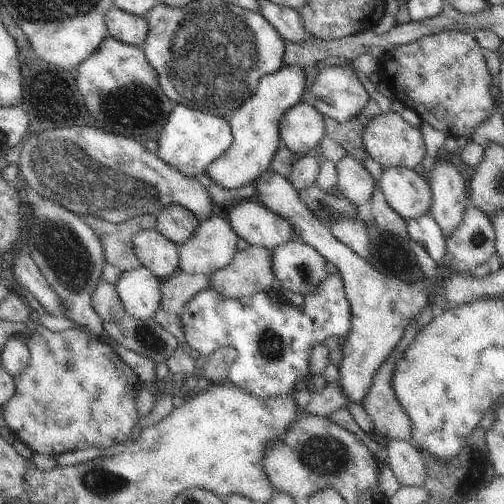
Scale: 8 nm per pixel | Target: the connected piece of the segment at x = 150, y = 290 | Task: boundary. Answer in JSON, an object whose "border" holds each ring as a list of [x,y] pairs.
{"border":[[[141,264],[135,269],[121,271],[115,285],[126,313],[132,315],[134,318],[142,320],[155,316],[155,310],[160,306],[162,284],[158,281],[158,277],[149,268],[146,268]]]}

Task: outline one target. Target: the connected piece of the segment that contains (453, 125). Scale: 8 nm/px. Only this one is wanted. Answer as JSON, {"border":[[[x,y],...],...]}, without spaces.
{"border":[[[441,30],[439,33],[423,36],[416,42],[400,45],[384,53],[378,58],[377,70],[377,78],[391,90],[394,98],[414,109],[422,122],[428,122],[432,128],[450,137],[472,135],[495,111],[495,99],[490,93],[492,77],[484,61],[482,47],[472,33]]]}

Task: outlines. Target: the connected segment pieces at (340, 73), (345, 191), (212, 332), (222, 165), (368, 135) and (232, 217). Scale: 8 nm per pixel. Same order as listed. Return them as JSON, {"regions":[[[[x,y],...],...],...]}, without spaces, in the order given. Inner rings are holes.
{"regions":[[[[342,67],[321,70],[308,93],[308,103],[323,116],[348,122],[358,117],[371,97],[353,72]]],[[[350,155],[336,163],[336,170],[336,191],[358,206],[369,203],[374,192],[374,183],[368,170]]],[[[329,274],[317,287],[317,292],[305,296],[303,309],[298,310],[293,304],[271,298],[267,291],[251,297],[228,298],[216,289],[208,286],[197,292],[184,306],[180,315],[181,329],[188,350],[196,350],[201,360],[208,358],[220,347],[232,347],[237,350],[237,360],[232,364],[227,376],[227,383],[236,385],[247,393],[268,398],[272,395],[292,394],[298,380],[307,380],[309,373],[310,352],[317,344],[322,344],[330,336],[347,336],[351,329],[351,308],[344,290],[344,281],[340,274]]],[[[300,65],[282,66],[259,80],[254,94],[228,117],[233,143],[209,166],[206,182],[213,180],[227,189],[240,188],[246,182],[253,183],[260,174],[270,170],[271,158],[281,143],[280,121],[287,110],[303,102],[307,73]]],[[[394,111],[381,112],[375,116],[363,130],[363,145],[368,154],[383,168],[406,167],[409,169],[419,169],[422,159],[426,156],[426,145],[422,139],[422,132],[419,128],[414,128],[401,114]]],[[[258,200],[228,206],[226,218],[232,230],[249,245],[270,250],[296,237],[286,219],[268,210]]]]}

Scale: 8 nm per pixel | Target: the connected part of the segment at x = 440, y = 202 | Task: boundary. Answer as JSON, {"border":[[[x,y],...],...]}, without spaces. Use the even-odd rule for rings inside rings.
{"border":[[[436,158],[427,173],[427,180],[433,194],[428,213],[436,219],[444,237],[451,235],[462,222],[465,202],[469,198],[464,177],[450,160]]]}

